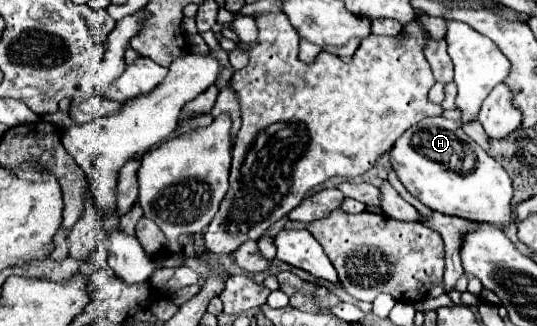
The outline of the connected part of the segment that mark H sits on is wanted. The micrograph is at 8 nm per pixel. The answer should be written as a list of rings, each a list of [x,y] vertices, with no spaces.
[[[441,116],[423,118],[393,144],[389,160],[407,192],[431,210],[493,226],[509,226],[513,222],[513,186],[509,174],[457,122]]]

